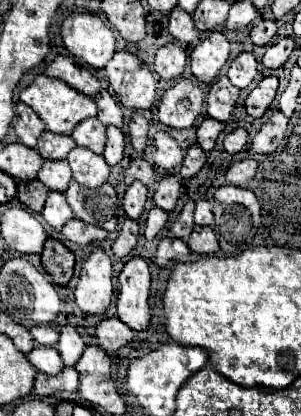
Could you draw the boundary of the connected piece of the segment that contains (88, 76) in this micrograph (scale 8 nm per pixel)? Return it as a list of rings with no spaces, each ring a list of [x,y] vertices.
[[[58,55],[44,71],[46,75],[50,77],[58,77],[58,79],[64,79],[70,87],[74,87],[76,91],[88,95],[88,97],[94,97],[100,89],[102,89],[102,83],[80,63],[76,63],[72,57],[64,57],[64,55]]]

